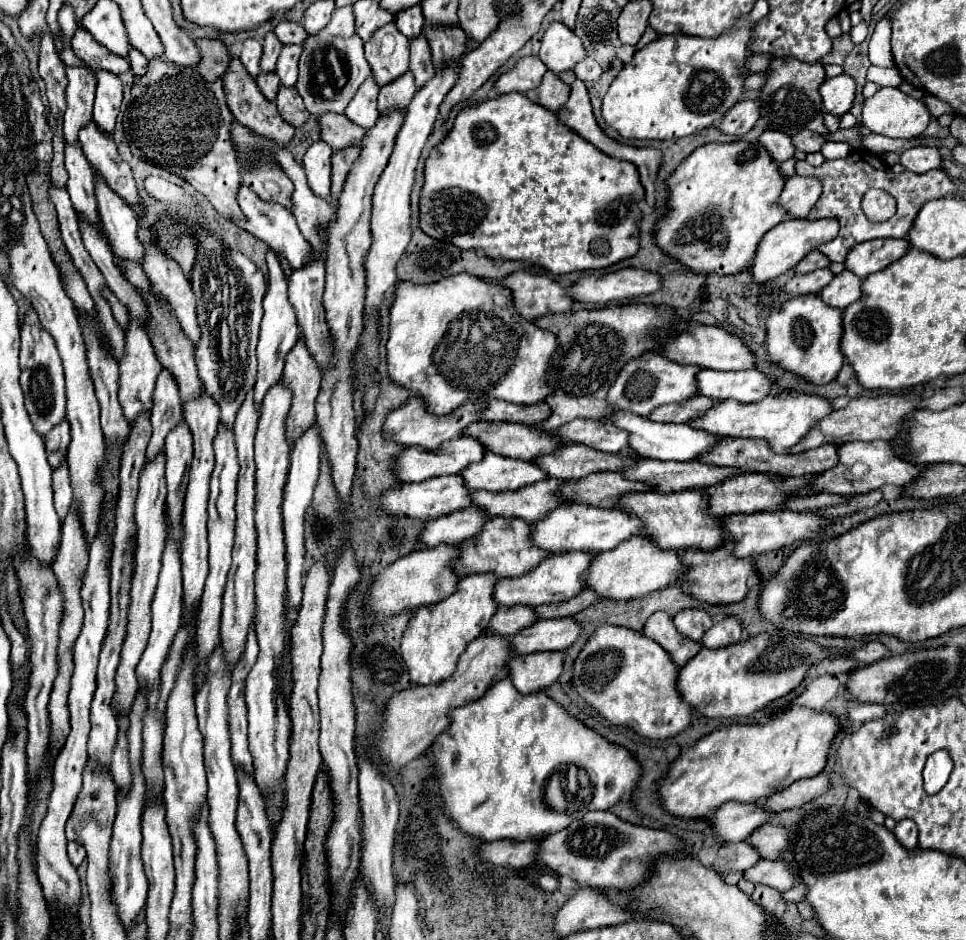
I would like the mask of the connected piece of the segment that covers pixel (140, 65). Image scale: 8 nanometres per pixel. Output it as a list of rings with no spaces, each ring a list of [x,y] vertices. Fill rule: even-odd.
[[[133,49],[131,53],[129,53],[129,65],[131,65],[131,71],[135,73],[135,75],[143,75],[145,71],[147,71],[147,59],[137,51],[137,49]]]

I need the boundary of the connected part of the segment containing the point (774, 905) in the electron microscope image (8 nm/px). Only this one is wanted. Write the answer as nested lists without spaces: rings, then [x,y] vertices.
[[[755,885],[755,893],[751,895],[751,899],[777,917],[781,917],[785,911],[785,899],[777,889],[771,889],[769,885]]]

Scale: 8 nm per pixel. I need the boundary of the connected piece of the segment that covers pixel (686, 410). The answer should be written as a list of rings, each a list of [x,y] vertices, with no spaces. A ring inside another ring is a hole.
[[[695,395],[695,397],[691,397],[691,399],[683,401],[683,403],[653,409],[647,417],[651,417],[653,421],[663,421],[663,423],[687,423],[689,419],[705,413],[715,403],[717,401],[711,401],[709,397]]]

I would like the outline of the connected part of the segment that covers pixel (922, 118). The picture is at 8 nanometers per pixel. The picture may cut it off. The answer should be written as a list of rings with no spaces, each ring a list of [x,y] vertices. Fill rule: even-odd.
[[[879,89],[873,97],[869,97],[863,105],[863,113],[861,113],[861,123],[871,131],[871,133],[877,133],[877,135],[885,135],[885,137],[891,137],[891,139],[913,139],[913,137],[919,137],[927,125],[929,125],[929,111],[925,107],[923,101],[917,101],[909,95],[905,95],[903,91],[899,89]]]

